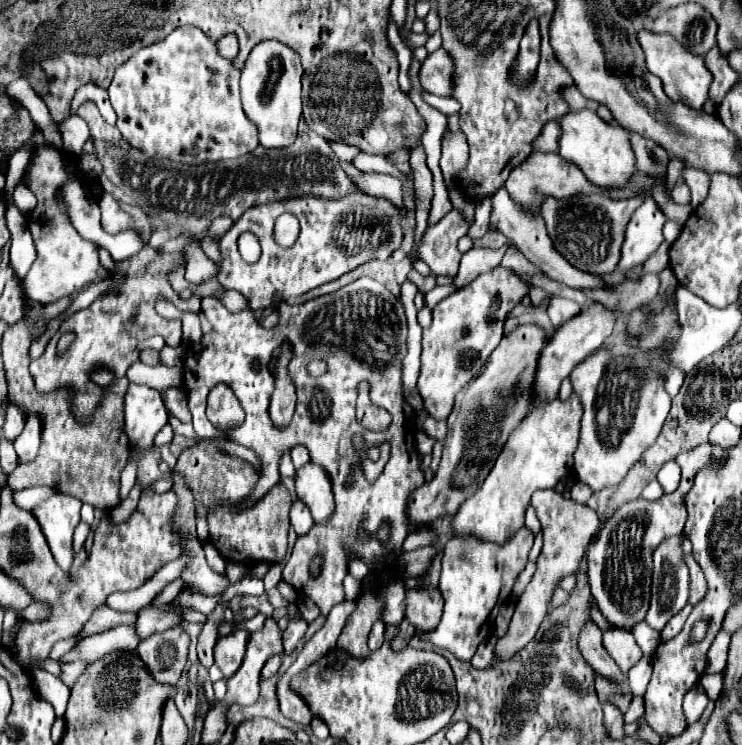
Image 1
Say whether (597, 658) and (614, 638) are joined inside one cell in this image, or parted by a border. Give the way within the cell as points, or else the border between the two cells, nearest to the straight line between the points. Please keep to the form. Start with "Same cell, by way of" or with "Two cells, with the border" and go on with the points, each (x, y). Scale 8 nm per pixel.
Two cells, with the border (603, 633), (603, 645), (606, 652), (610, 655), (610, 658), (615, 660), (618, 668), (626, 674)

